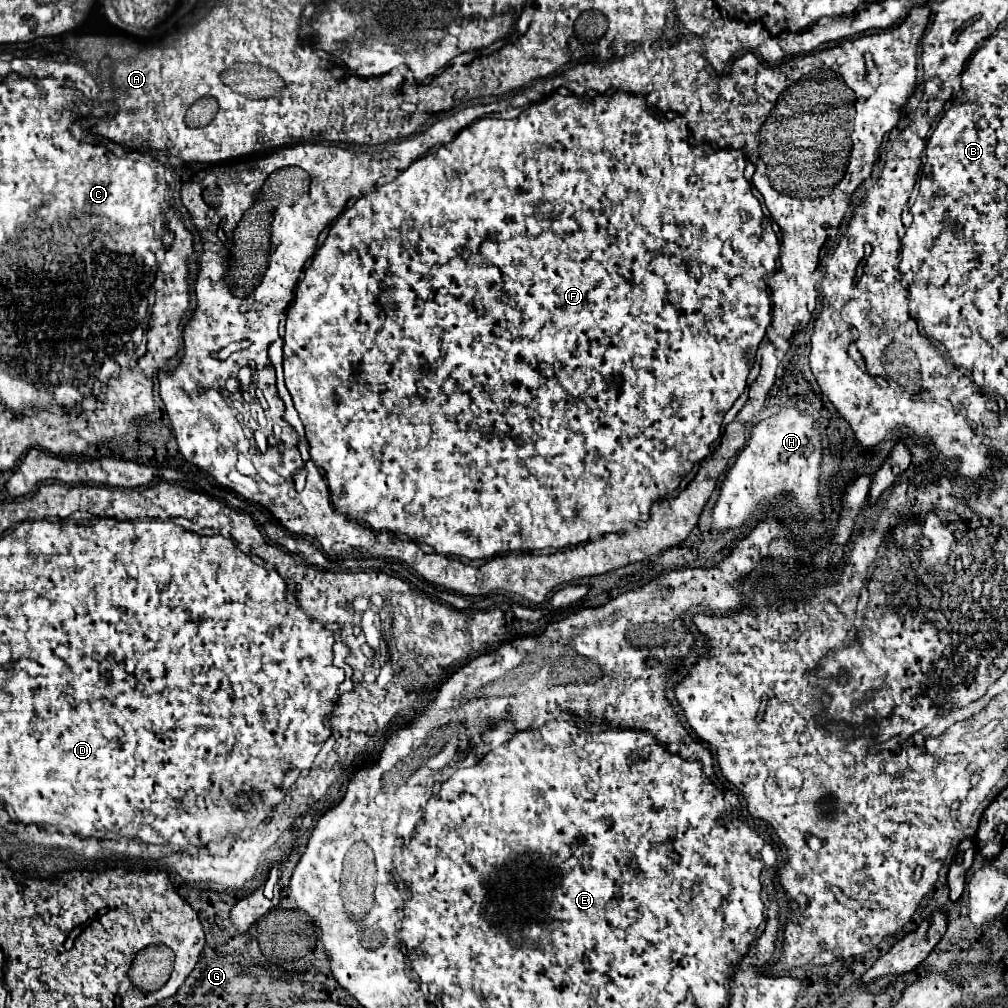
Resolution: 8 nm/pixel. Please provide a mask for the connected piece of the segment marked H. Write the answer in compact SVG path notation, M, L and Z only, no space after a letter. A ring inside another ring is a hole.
M785 407L777 415L771 415L769 419L757 423L751 431L747 447L739 453L733 469L725 477L721 485L721 495L717 499L717 505L713 509L713 527L717 531L729 529L729 527L741 527L743 517L749 517L757 509L757 499L773 499L781 493L789 493L795 497L797 505L809 511L817 521L821 521L821 503L819 503L819 463L821 463L821 449L815 445L819 443L819 433L815 429L813 417L807 413L799 413L795 407Z

